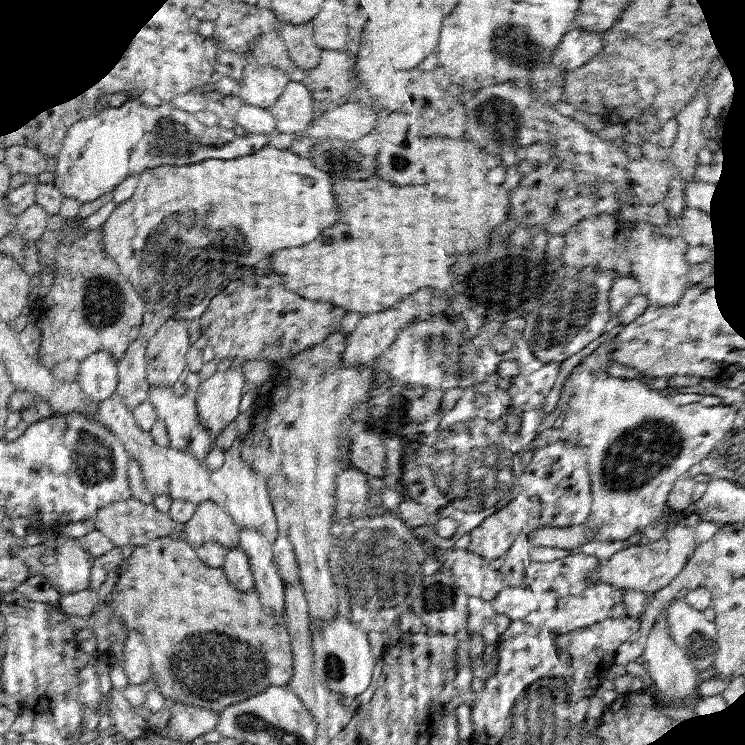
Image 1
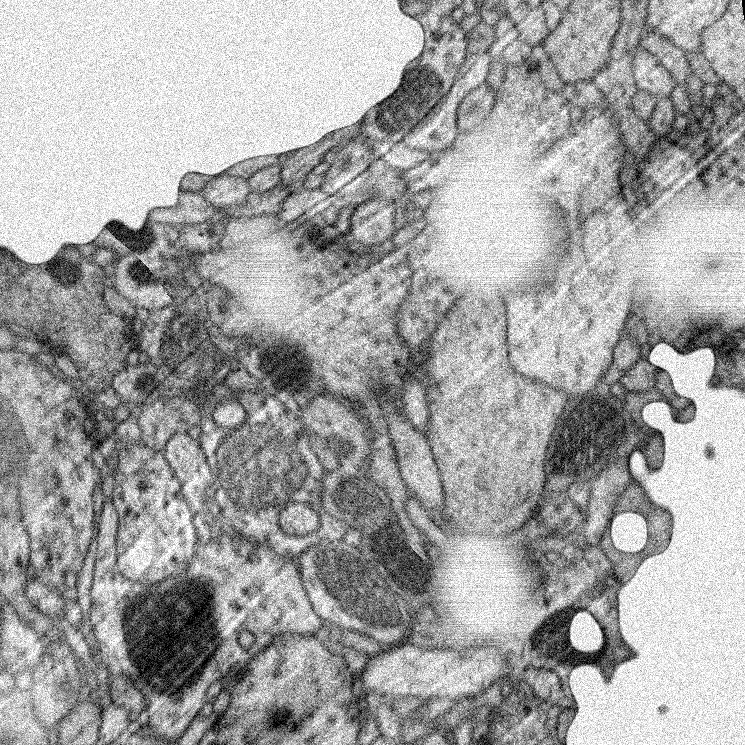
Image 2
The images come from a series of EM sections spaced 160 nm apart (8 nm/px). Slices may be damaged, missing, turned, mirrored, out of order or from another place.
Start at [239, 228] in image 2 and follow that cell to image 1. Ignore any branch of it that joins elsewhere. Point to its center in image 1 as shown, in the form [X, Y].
[246, 496]

